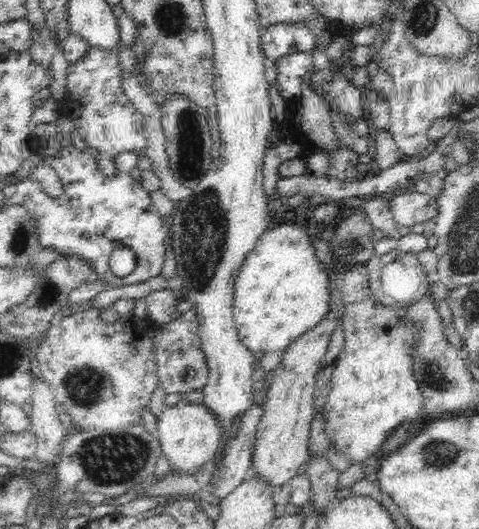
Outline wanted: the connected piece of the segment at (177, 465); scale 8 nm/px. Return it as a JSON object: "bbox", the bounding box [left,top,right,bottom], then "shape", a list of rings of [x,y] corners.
{"bbox":[157,401,222,475],"shape":[[[178,401],[167,406],[159,416],[157,433],[163,454],[163,467],[173,470],[175,474],[193,475],[201,466],[214,459],[220,448],[222,423],[204,403]]]}

